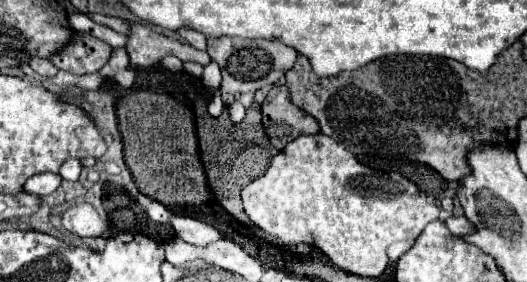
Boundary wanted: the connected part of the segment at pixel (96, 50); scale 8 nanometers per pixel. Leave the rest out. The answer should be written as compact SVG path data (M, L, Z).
M74 32L72 40L62 48L62 52L52 54L50 62L72 74L92 74L106 64L110 52L112 48L104 40L98 40L88 32Z

